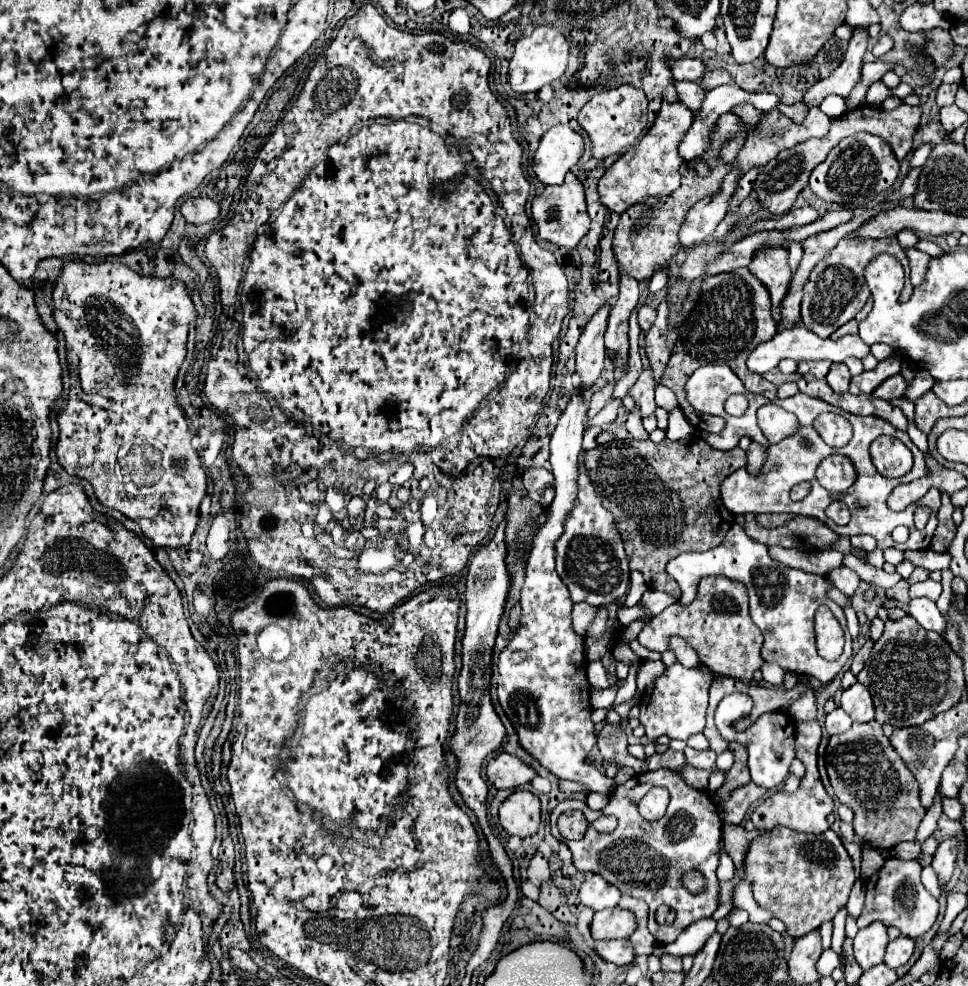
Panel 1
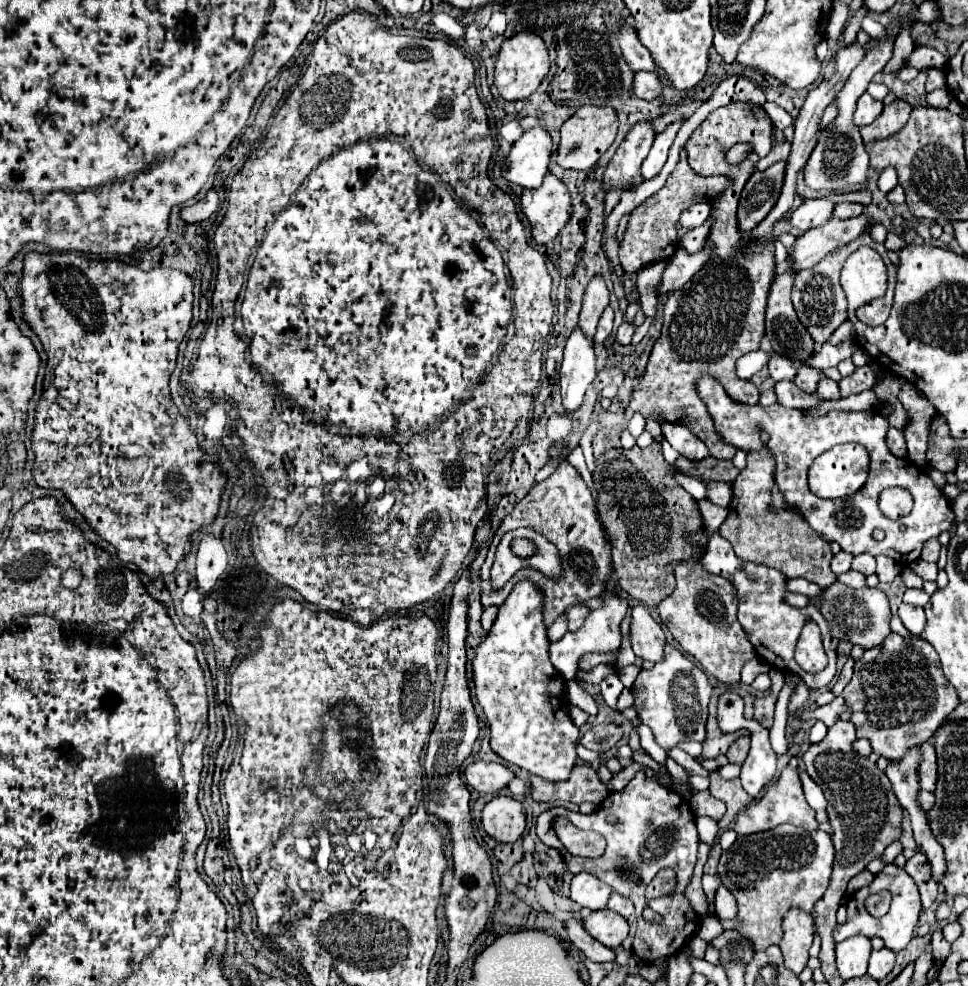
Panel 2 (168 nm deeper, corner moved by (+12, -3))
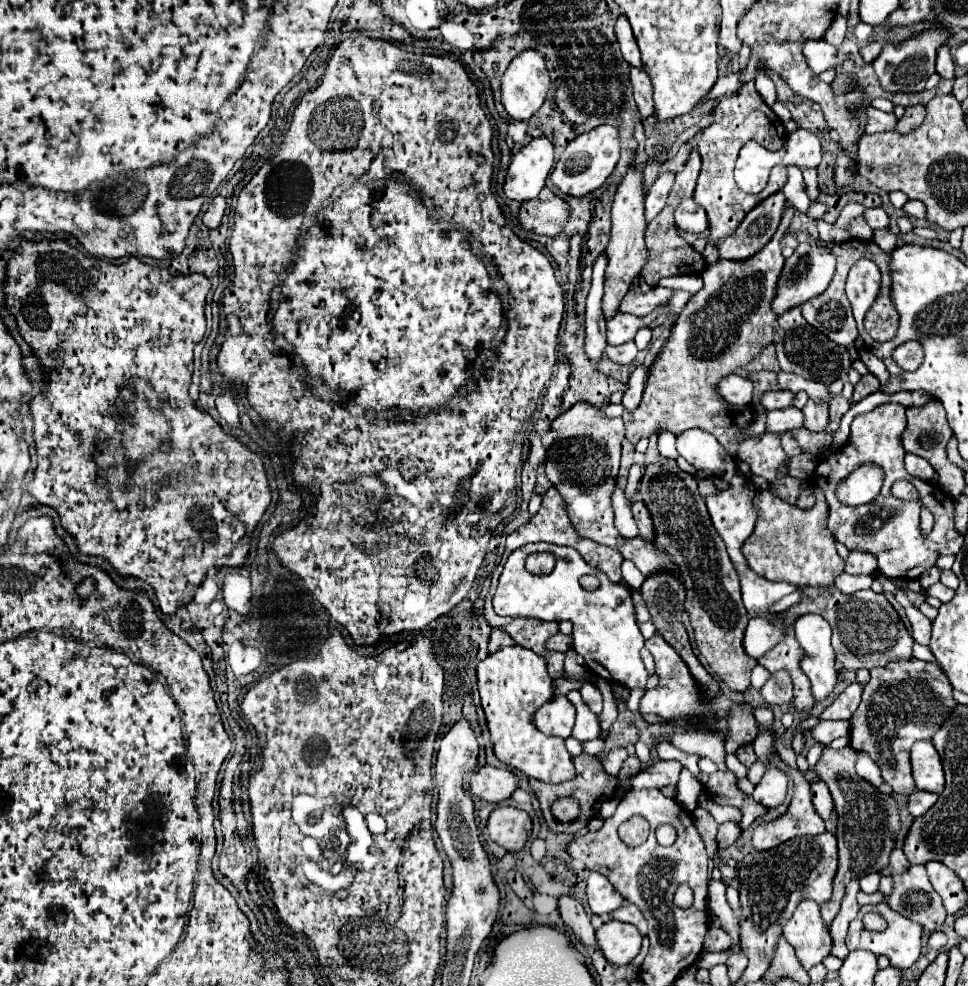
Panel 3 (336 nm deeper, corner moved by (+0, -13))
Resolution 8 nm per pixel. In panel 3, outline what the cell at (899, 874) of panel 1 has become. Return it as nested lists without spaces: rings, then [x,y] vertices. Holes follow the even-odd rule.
[[[880,902],[876,906],[862,906],[858,916],[852,920],[850,924],[850,930],[848,930],[848,936],[846,936],[846,946],[848,950],[868,950],[868,952],[874,952],[876,956],[886,956],[890,960],[890,964],[894,968],[900,968],[900,970],[906,970],[910,968],[918,956],[920,956],[920,938],[922,938],[922,930],[920,926],[916,926],[914,922],[908,922],[908,918],[896,914],[894,910],[888,910],[888,904],[886,902]],[[868,912],[878,912],[886,922],[888,922],[888,928],[884,932],[868,932],[864,926],[862,926],[862,918],[864,914]]]

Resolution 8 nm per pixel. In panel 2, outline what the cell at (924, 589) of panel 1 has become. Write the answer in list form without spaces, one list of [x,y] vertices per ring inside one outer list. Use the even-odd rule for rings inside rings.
[[[910,588],[904,592],[904,602],[910,602],[910,604],[916,604],[916,606],[926,606],[930,600],[930,594],[926,594],[924,590],[920,588]]]

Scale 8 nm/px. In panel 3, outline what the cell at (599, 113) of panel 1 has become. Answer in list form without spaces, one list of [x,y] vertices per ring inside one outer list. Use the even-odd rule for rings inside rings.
[[[598,126],[586,134],[580,134],[578,138],[574,138],[564,154],[560,156],[558,164],[554,166],[550,178],[552,184],[566,196],[574,196],[574,198],[582,198],[594,190],[598,190],[606,178],[612,174],[616,162],[620,158],[620,138],[618,138],[618,130],[614,126]]]

